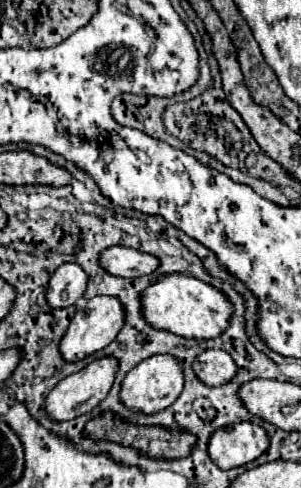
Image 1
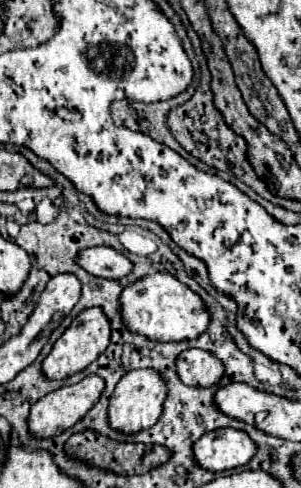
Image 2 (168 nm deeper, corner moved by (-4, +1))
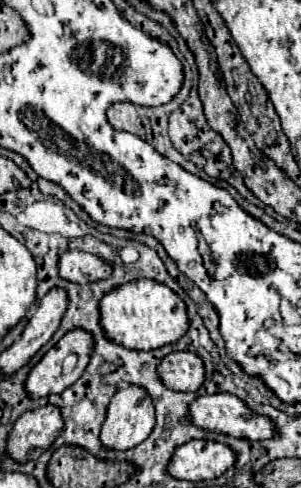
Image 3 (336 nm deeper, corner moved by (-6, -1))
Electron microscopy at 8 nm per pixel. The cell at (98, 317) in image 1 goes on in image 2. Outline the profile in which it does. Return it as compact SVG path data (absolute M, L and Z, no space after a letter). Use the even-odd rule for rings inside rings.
M99 306L83 310L71 322L71 326L63 332L63 336L55 342L51 354L43 360L43 364L41 364L43 374L47 378L51 378L51 380L63 380L63 378L67 378L67 376L71 376L75 372L81 372L109 346L109 334L111 334L109 318L105 318L105 312Z

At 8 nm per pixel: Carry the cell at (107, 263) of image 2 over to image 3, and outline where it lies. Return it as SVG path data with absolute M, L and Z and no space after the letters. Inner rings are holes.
M67 250L59 258L59 276L75 284L89 284L111 274L111 266L93 254L81 250Z

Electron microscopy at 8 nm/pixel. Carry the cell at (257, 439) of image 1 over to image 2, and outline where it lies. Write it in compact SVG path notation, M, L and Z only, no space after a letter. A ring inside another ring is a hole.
M235 428L211 430L193 444L197 464L211 472L245 466L255 452L257 444L249 438L249 434Z

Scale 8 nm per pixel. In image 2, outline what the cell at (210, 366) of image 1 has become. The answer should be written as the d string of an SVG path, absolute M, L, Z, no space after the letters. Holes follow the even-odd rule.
M191 348L179 354L177 372L187 386L213 386L225 376L225 366L215 354Z

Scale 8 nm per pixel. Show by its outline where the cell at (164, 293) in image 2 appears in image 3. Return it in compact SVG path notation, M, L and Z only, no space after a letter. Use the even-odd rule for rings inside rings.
M147 278L121 284L107 292L107 296L99 300L99 322L111 342L129 350L155 350L165 344L175 344L189 328L183 300L165 284Z

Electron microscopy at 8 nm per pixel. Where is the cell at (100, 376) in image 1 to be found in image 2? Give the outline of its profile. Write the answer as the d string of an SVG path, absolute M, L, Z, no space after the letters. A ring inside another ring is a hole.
M89 374L85 376L81 382L73 384L73 386L63 386L63 388L57 388L55 392L43 396L39 402L35 402L31 406L31 414L29 414L29 430L35 434L35 436L43 436L43 438L49 438L49 436L59 436L63 430L75 426L95 404L97 404L97 398L101 398L105 390L105 380L97 374Z

